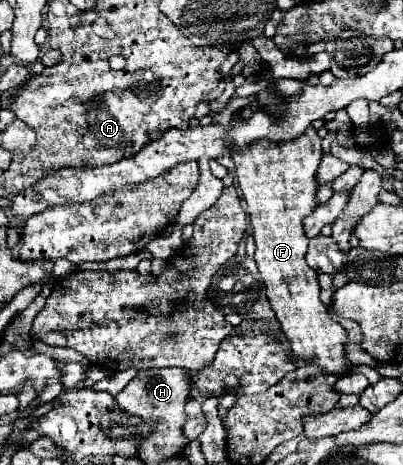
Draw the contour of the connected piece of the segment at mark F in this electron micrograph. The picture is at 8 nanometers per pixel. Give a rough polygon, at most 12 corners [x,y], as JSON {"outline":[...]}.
{"outline":[[322,146],[232,148],[256,266],[292,354],[344,376],[302,220]]}

